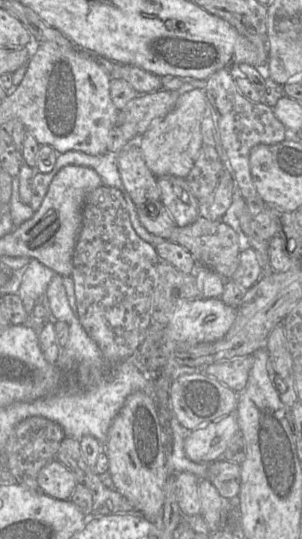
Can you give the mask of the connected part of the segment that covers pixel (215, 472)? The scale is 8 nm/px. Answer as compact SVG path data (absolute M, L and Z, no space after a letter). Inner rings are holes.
M224 458L217 459L208 465L205 478L209 479L223 498L238 497L241 485L241 464Z

